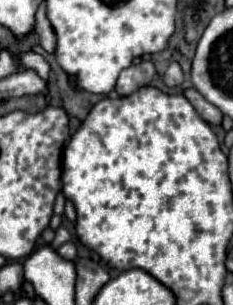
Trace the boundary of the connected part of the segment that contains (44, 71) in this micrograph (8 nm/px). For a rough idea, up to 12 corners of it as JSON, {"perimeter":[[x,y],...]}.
{"perimeter":[[22,53],[22,69],[34,69],[44,81],[50,67],[38,53]]}

